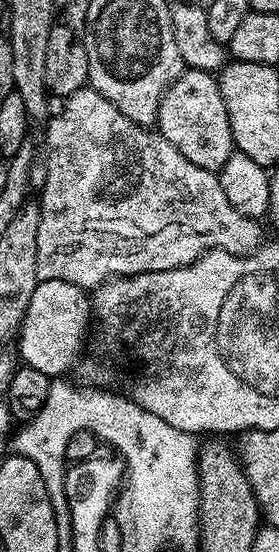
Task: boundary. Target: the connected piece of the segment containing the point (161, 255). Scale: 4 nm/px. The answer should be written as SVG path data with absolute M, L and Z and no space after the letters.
M88 86L70 94L62 104L65 105L62 106L61 113L50 122L49 129L45 132L49 157L45 160L45 185L42 186L41 198L39 197L41 210L41 221L38 226L39 280L62 280L78 284L81 289L87 290L91 284L100 285L102 281L112 276L133 276L140 272L181 268L182 265L197 260L202 253L212 250L247 254L262 241L261 228L257 225L260 223L254 217L239 214L239 210L235 210L235 206L227 202L227 194L223 194L220 175L188 160L174 144L161 137L160 131L150 130L146 125L132 120L103 94Z

